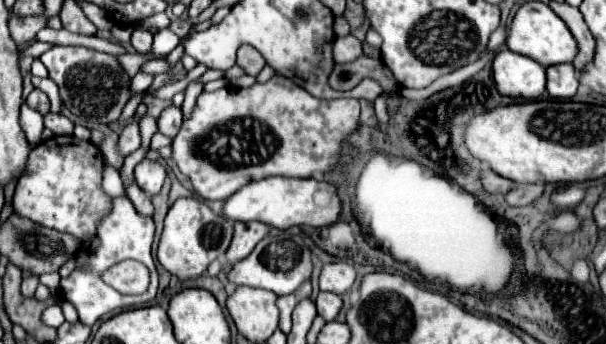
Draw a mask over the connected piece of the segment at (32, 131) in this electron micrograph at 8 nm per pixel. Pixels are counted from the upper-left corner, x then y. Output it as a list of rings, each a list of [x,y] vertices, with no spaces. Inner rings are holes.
[[[22,105],[22,113],[20,113],[20,123],[22,129],[26,131],[26,137],[32,145],[38,145],[42,139],[42,131],[44,131],[44,117],[40,113],[36,113],[34,109]]]

